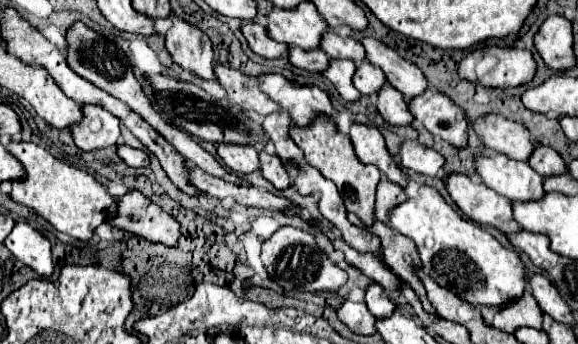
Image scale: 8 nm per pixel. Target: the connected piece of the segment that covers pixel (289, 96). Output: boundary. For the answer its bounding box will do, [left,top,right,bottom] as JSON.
[256,74,336,126]

